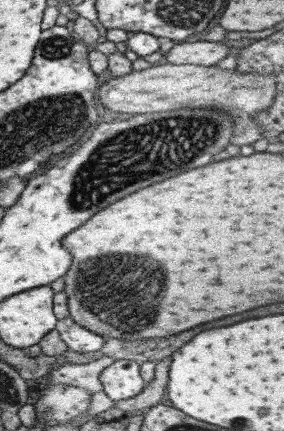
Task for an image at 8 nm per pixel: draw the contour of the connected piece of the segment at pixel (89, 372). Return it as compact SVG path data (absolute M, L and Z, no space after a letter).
M104 356L90 363L62 363L60 367L48 371L48 384L66 384L88 390L90 395L99 396L102 392L99 375L104 367L116 360L113 356Z

